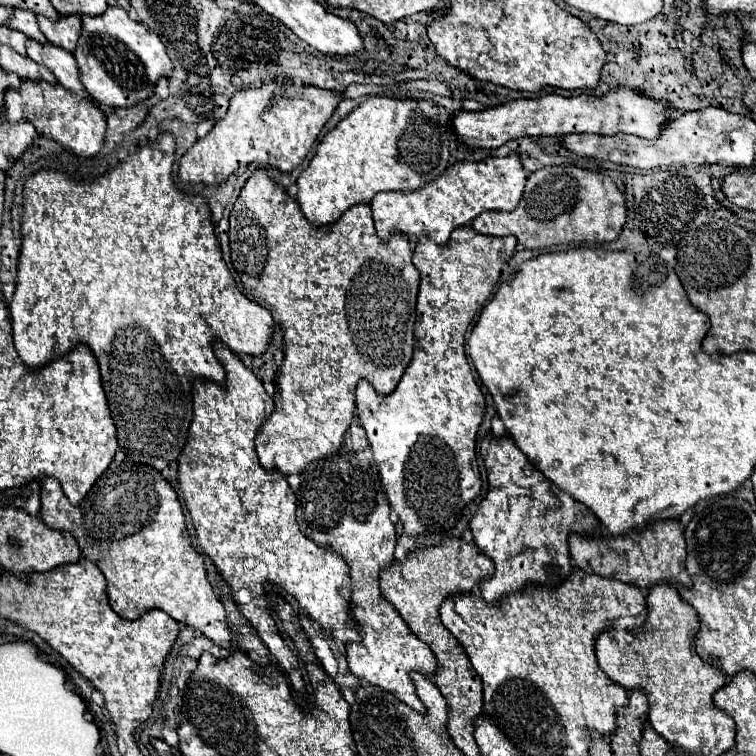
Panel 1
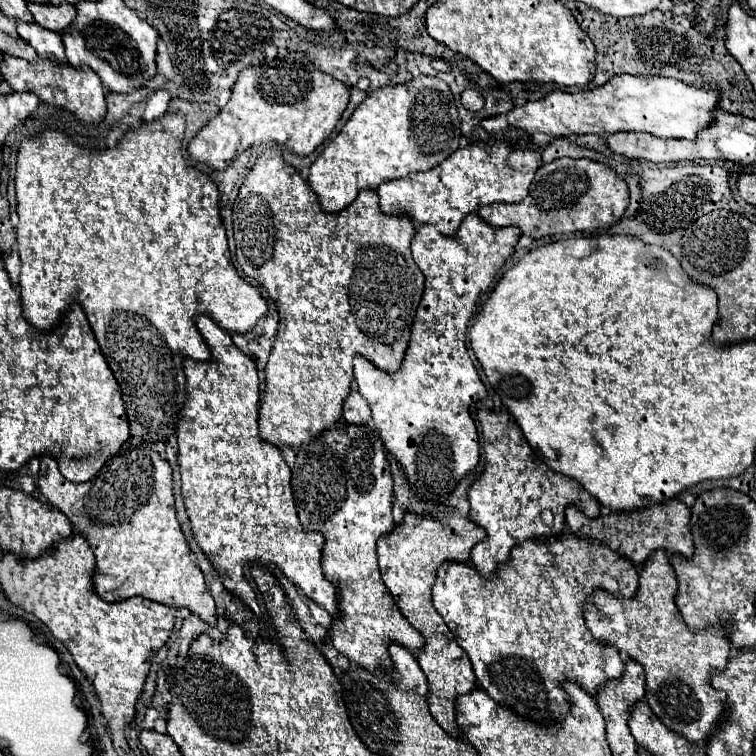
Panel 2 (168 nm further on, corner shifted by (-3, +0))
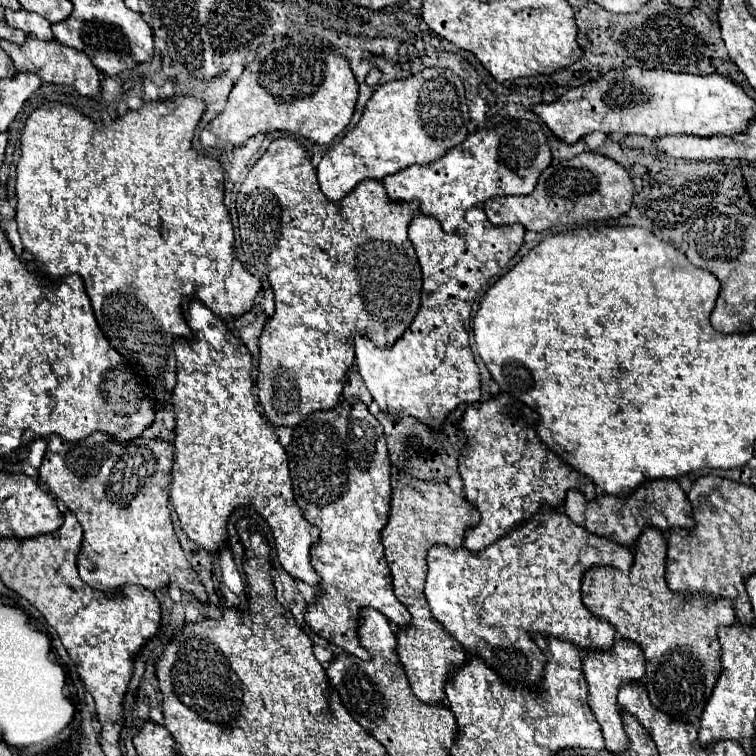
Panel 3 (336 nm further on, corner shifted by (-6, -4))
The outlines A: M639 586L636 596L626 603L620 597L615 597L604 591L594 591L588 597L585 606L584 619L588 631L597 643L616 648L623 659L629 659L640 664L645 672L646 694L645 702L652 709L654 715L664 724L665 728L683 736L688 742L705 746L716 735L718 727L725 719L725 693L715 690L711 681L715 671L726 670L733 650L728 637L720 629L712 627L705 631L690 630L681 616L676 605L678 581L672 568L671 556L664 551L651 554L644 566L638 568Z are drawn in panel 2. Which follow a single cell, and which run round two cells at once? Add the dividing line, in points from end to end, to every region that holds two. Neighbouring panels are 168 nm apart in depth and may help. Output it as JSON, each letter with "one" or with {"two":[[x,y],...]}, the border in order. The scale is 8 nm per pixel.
{"A":"one"}

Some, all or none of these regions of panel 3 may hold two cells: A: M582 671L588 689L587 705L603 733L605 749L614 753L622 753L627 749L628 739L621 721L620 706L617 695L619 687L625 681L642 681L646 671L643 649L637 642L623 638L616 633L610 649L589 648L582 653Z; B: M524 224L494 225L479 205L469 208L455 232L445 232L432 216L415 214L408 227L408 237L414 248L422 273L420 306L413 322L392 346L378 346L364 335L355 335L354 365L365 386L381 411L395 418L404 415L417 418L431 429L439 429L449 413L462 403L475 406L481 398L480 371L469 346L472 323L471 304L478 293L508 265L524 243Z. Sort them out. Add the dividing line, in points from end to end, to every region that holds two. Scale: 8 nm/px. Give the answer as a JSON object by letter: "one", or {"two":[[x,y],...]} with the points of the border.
{"A":"one","B":"one"}

